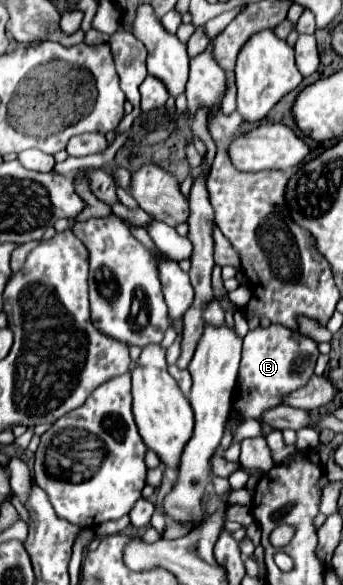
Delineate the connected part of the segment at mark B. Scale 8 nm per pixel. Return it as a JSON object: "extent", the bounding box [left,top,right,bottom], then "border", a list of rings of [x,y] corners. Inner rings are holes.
{"extent":[227,324,319,434],"border":[[[271,324],[267,328],[257,326],[251,332],[247,332],[243,340],[243,360],[239,370],[239,382],[237,382],[237,396],[231,406],[231,414],[227,418],[227,428],[235,434],[239,424],[245,418],[261,420],[263,412],[283,404],[283,398],[291,392],[303,388],[307,380],[313,376],[315,362],[319,358],[317,342],[303,336],[303,348],[299,348],[301,334],[283,326],[283,324]]]}

